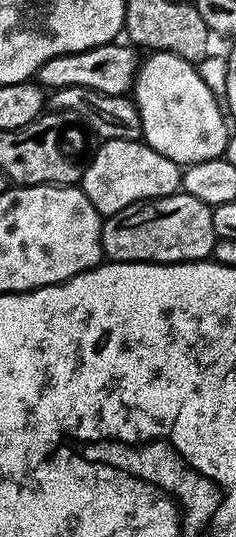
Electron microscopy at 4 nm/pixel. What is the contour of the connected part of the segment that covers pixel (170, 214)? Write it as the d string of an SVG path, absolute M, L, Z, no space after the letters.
M182 190L171 197L145 200L106 217L101 234L104 257L124 264L192 264L214 253L216 239L212 205Z

